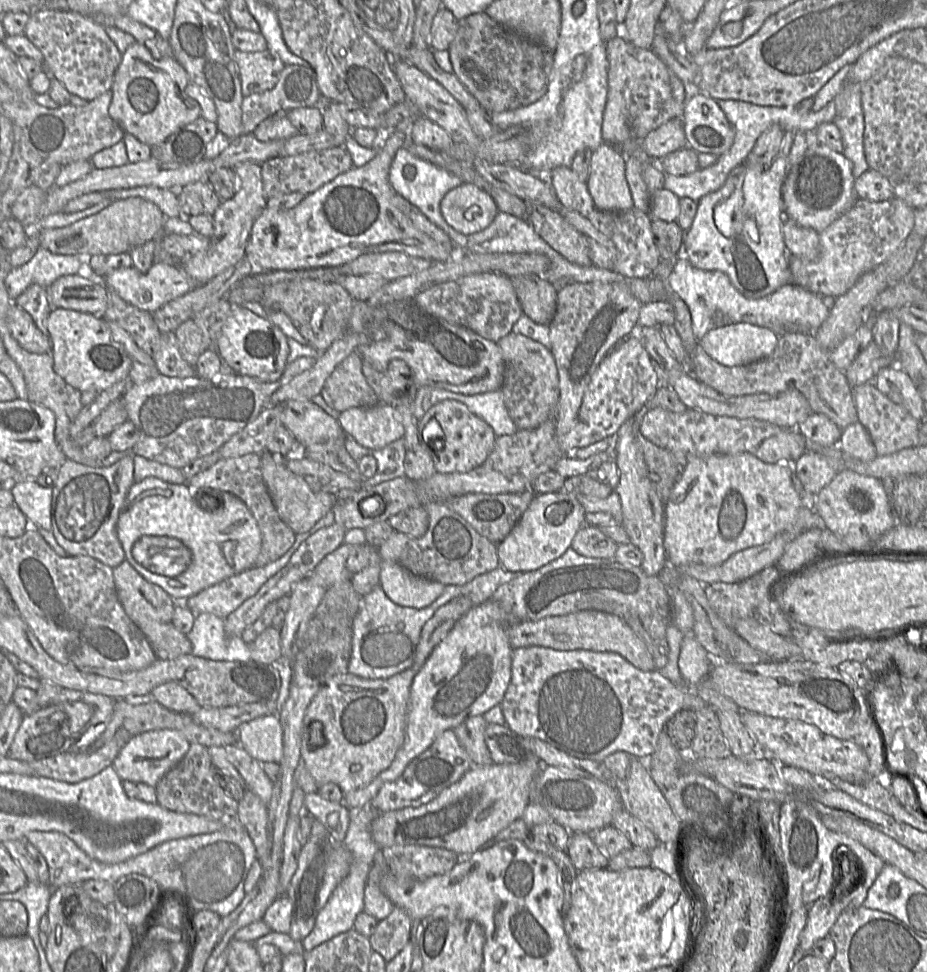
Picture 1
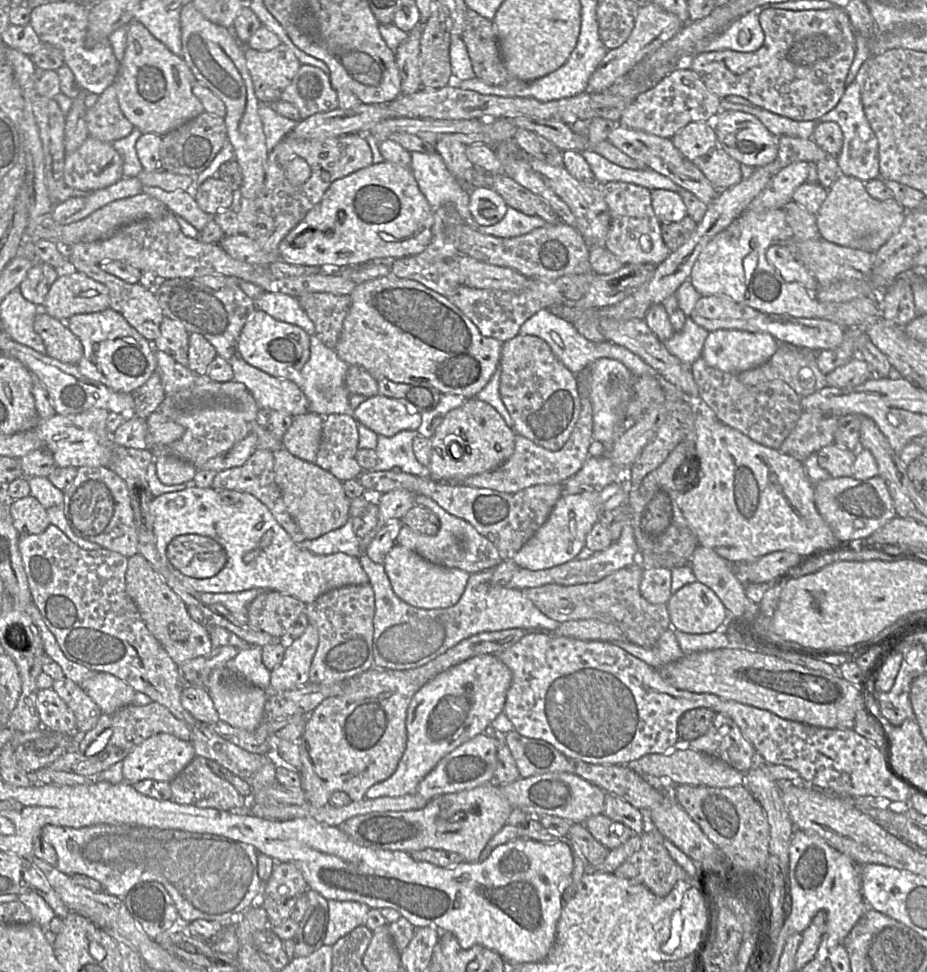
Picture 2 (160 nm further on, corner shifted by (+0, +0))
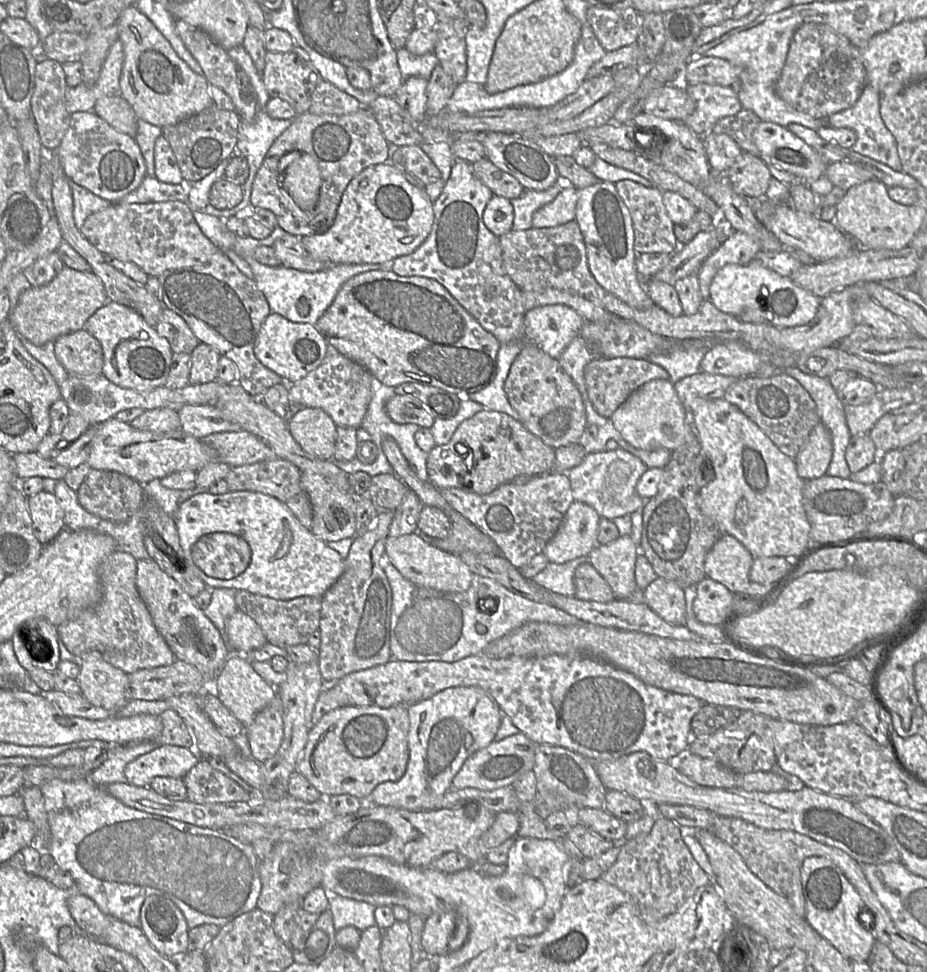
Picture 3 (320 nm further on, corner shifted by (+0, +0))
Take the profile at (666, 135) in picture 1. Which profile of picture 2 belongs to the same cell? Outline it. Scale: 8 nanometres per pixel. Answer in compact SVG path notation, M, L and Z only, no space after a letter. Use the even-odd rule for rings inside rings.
M700 121L687 124L671 137L671 141L691 161L718 147L713 126Z

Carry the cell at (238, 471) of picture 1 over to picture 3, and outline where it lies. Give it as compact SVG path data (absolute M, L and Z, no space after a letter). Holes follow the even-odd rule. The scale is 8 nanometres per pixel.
M276 457L253 464L231 467L224 480L230 491L254 491L275 497L288 506L303 526L310 529L313 516L312 505L301 486L301 473L293 463Z

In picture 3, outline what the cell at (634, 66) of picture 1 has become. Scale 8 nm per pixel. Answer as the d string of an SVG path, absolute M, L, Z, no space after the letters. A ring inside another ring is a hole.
M699 83L686 85L685 89L695 102L695 110L683 123L698 135L706 135L719 120L742 110L738 93L732 86Z

